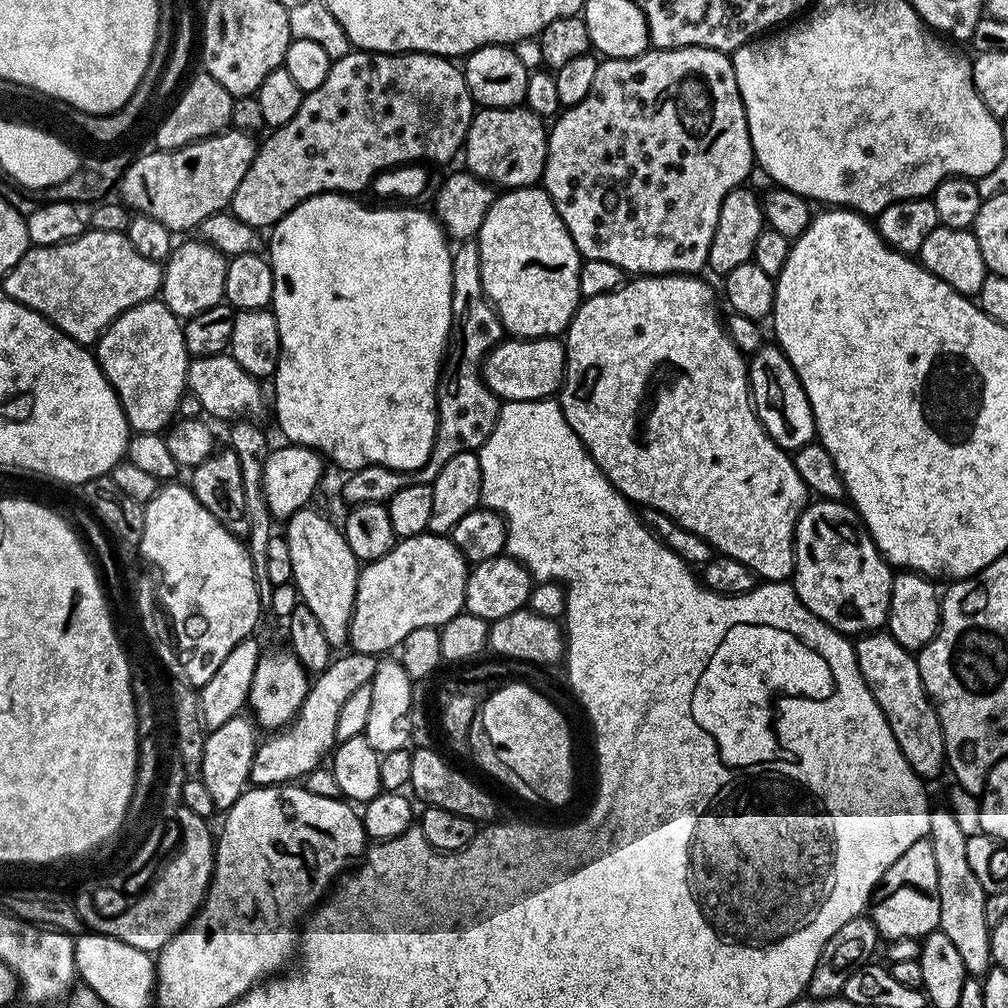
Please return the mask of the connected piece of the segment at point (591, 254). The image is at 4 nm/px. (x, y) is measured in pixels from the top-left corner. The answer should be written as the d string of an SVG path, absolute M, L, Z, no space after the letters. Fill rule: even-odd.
M662 48L646 51L629 60L600 60L598 74L594 74L594 82L590 86L590 94L586 94L582 102L565 107L551 121L542 187L550 194L570 238L574 238L574 246L584 260L602 258L602 262L610 262L628 274L696 274L701 271L700 267L703 269L708 263L710 242L714 242L714 230L718 226L718 214L722 210L726 194L747 181L744 179L751 168L754 168L752 139L731 59L725 53L709 48Z

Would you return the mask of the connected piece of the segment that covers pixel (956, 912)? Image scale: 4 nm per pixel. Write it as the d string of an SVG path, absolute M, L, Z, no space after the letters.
M947 806L933 807L930 811L930 830L926 837L934 846L934 859L938 861L938 894L940 895L939 931L954 942L965 973L972 978L983 978L993 967L990 942L992 933L986 922L986 902L989 893L986 885L970 870L966 862L968 836L962 834L958 821Z

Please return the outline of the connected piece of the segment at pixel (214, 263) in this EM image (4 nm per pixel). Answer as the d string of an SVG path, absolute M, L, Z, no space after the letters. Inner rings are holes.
M199 238L188 240L185 244L177 243L163 267L164 281L160 283L159 295L164 304L174 315L185 320L223 303L228 261L229 257Z

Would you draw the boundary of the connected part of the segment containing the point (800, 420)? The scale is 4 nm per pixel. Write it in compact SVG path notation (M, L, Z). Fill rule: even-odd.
M779 346L768 347L760 347L758 351L751 353L750 359L748 360L748 383L752 393L752 402L756 410L756 416L760 419L760 425L767 430L768 436L772 441L779 448L795 450L813 443L814 437L816 436L816 423L812 417L812 407L806 398L802 382L794 370L794 366L790 366L786 354Z

